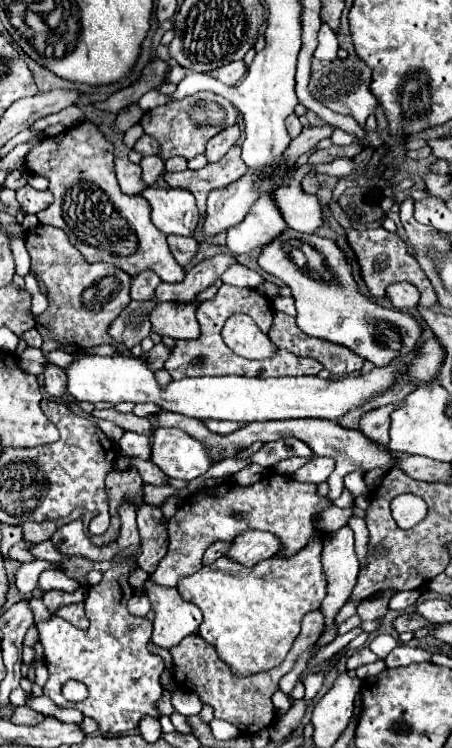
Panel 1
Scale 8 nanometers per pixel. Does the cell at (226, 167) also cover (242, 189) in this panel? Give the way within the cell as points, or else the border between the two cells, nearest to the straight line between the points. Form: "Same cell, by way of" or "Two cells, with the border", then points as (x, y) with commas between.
Two cells, with the border (204, 216), (209, 194), (213, 190), (224, 188), (229, 184), (235, 183), (235, 180), (242, 179), (249, 168)

